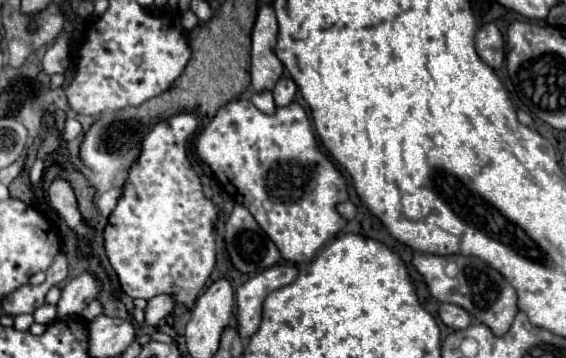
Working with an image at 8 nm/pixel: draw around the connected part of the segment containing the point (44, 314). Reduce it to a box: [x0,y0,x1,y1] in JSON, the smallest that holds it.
[33,305,57,325]

